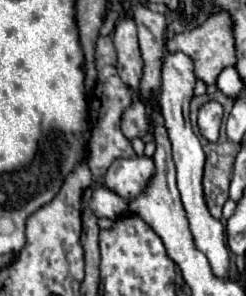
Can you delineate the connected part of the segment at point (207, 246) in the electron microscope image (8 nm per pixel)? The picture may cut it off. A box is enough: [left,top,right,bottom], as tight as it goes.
[158,50,230,276]

